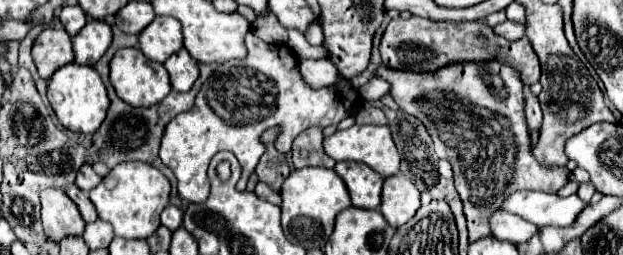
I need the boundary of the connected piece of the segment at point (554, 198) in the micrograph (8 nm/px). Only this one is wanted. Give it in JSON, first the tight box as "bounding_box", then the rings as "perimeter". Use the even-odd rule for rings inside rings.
{"bounding_box":[502,190,586,228],"perimeter":[[[530,190],[514,192],[502,206],[502,210],[522,216],[524,220],[536,224],[538,228],[544,226],[566,228],[572,222],[576,222],[578,214],[584,208],[586,202],[582,202],[576,194],[568,198],[560,198],[558,194],[530,192]]]}

